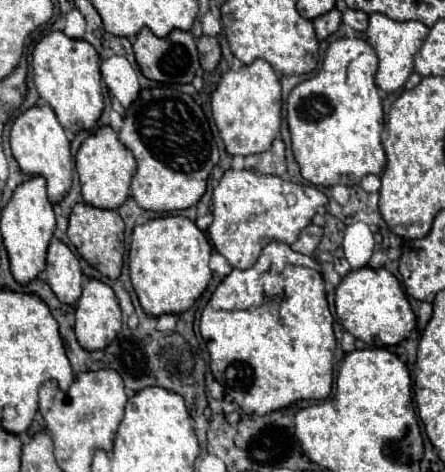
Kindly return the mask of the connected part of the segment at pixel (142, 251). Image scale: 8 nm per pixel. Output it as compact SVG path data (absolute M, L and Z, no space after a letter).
M165 216L135 226L129 250L129 272L145 314L159 318L163 314L189 310L211 280L211 270L207 266L209 254L211 244L205 232L185 216Z

